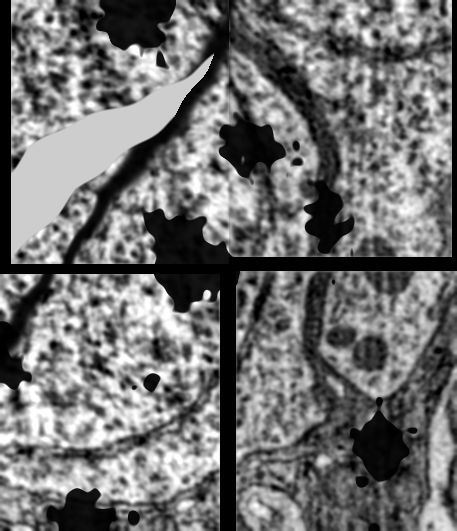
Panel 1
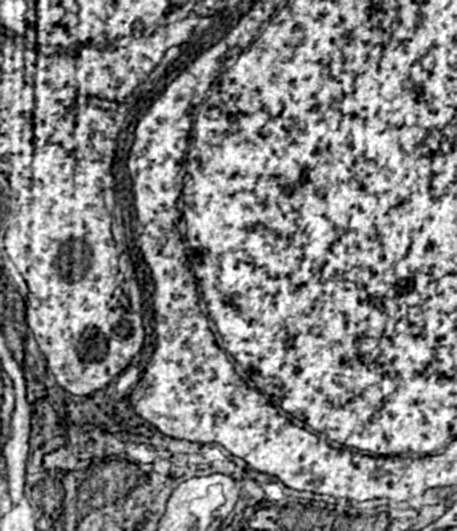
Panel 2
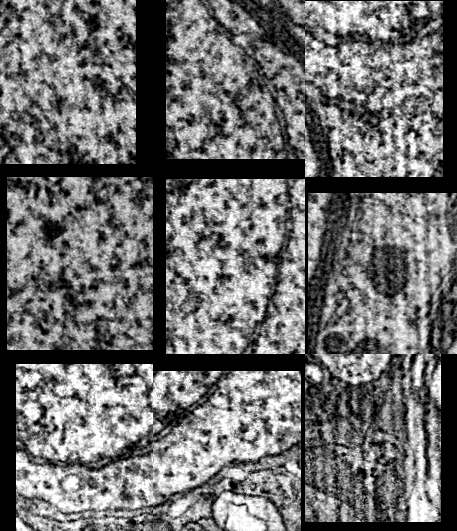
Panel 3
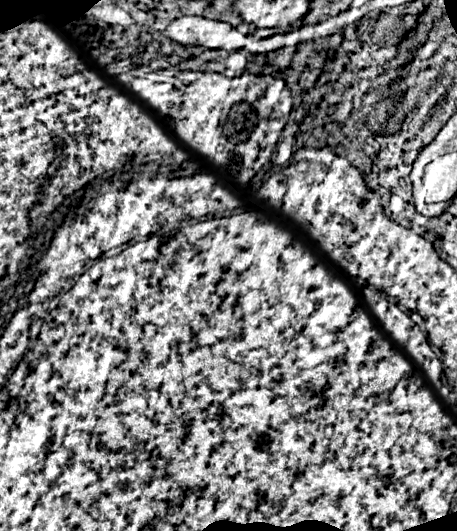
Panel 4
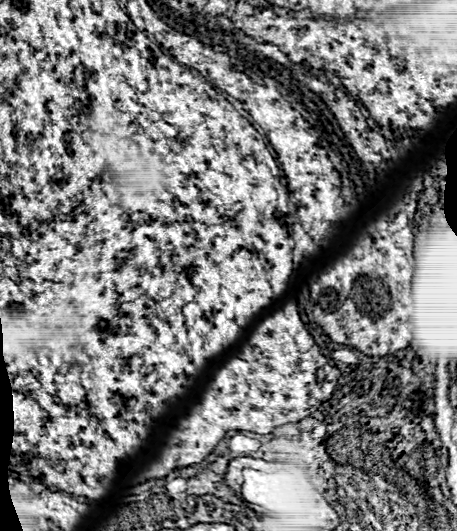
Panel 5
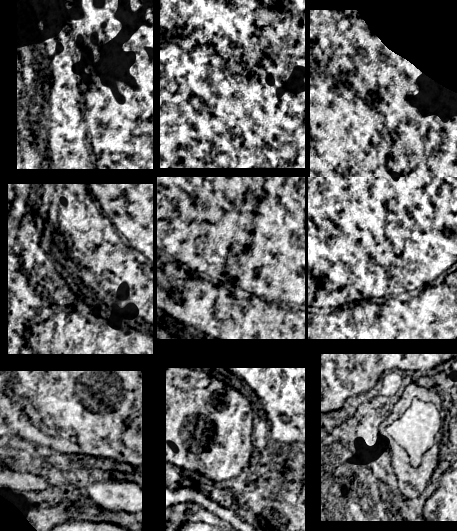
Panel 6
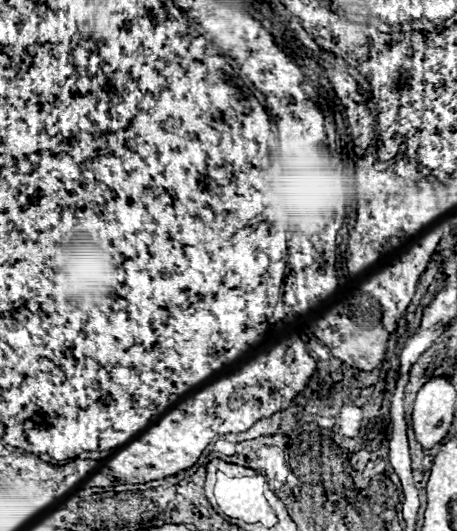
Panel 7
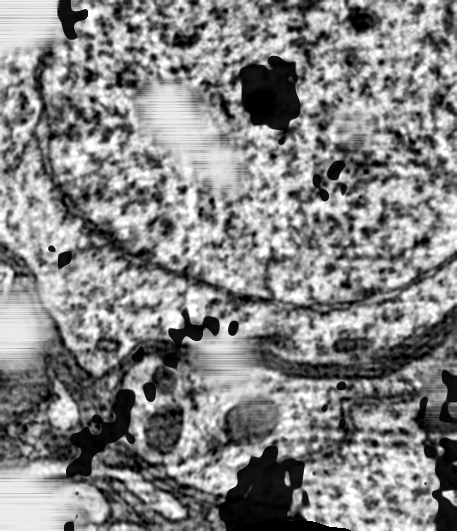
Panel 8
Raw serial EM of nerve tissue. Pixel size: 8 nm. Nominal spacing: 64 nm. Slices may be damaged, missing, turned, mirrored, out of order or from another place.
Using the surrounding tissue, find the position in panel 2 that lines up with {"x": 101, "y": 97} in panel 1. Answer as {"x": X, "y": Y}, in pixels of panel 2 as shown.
{"x": 366, "y": 96}

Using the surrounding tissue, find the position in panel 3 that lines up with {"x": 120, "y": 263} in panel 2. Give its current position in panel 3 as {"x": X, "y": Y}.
{"x": 338, "y": 278}

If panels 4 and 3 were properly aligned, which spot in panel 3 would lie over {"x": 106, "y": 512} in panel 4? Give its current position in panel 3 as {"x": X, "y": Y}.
{"x": 12, "y": 51}

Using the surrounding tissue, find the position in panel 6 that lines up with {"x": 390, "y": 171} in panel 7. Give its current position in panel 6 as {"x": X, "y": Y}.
{"x": 53, "y": 323}

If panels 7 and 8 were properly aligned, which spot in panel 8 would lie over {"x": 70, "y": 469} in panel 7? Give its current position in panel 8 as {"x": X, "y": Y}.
{"x": 30, "y": 89}

